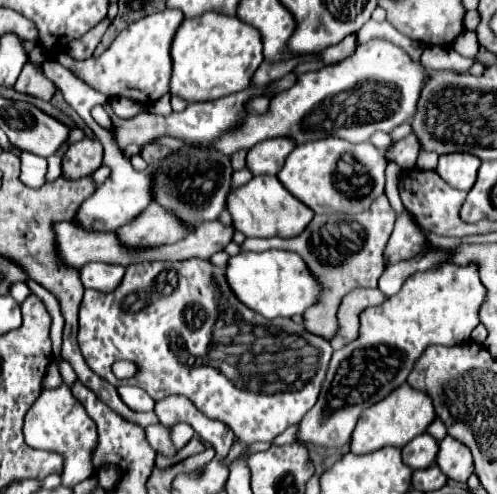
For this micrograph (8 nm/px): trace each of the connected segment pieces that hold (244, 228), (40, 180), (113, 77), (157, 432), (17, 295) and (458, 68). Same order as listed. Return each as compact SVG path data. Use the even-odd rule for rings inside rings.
M271 175L253 177L249 183L235 187L227 197L227 211L233 227L245 237L295 237L313 219L313 211L295 199L279 179Z
M29 153L21 155L21 181L29 187L41 187L45 183L47 161L43 157L33 157Z
M177 9L157 11L155 15L147 15L147 19L139 19L139 23L131 23L131 27L123 29L109 49L105 49L99 57L91 57L85 61L69 59L69 53L57 55L57 61L89 83L93 89L99 89L105 97L127 97L139 103L153 103L161 95L169 93L169 77L171 77L171 57L169 47L177 27L183 21L183 13Z
M161 423L150 425L145 429L145 435L147 435L149 445L156 449L158 448L158 442L161 442L161 438L170 438L170 427L164 426Z
M15 283L11 287L11 297L17 301L17 303L23 303L23 299L27 299L31 295L31 289L27 287L27 283Z
M439 45L439 47L425 47L425 51L421 55L421 63L429 71L447 69L447 71L455 71L455 73L467 73L471 69L471 65L477 63L477 59L463 57L453 47Z

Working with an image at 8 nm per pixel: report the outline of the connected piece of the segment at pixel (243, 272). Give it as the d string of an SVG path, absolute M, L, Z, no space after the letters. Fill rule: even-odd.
M243 251L229 259L225 275L231 291L235 291L235 297L243 301L245 307L251 307L255 313L267 319L303 315L303 311L311 307L319 297L319 283L315 283L303 259L291 251Z

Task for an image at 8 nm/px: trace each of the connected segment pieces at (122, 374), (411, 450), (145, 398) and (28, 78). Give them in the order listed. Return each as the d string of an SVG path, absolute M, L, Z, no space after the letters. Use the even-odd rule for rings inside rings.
M117 361L113 364L112 371L117 378L125 379L133 377L137 373L138 367L131 361Z
M423 433L405 445L401 455L403 455L403 463L407 463L409 467L427 469L429 465L435 463L437 451L439 451L439 443L431 435Z
M119 387L119 395L123 399L125 405L129 405L133 411L153 411L153 405L155 401L143 391L143 389L137 389L137 387Z
M29 63L23 67L23 71L21 71L21 75L19 75L17 83L15 83L15 91L37 97L41 101L51 101L51 97L55 93L53 83Z

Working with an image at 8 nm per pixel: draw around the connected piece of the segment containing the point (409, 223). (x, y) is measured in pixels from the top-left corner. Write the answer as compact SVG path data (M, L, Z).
M405 210L395 221L393 235L385 247L385 261L387 265L407 261L421 253L425 247L423 231L415 225L414 219Z

